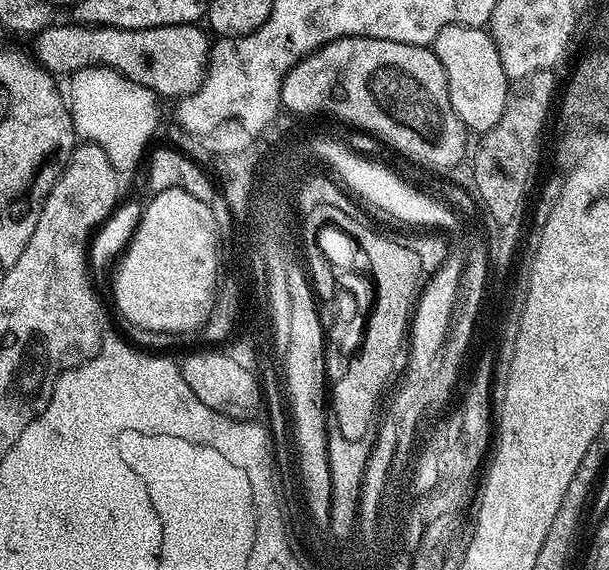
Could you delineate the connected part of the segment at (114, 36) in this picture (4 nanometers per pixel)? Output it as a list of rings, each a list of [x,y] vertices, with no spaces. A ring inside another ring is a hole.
[[[56,23],[34,37],[34,59],[38,67],[52,74],[70,74],[90,68],[111,68],[125,78],[153,90],[160,98],[190,96],[208,77],[209,53],[213,44],[210,39],[207,41],[208,33],[195,24],[125,30],[66,23]]]

